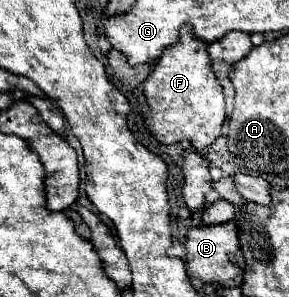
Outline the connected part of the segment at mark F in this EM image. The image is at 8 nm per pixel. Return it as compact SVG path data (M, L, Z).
M184 29L180 45L166 49L160 61L154 63L150 77L144 81L144 95L150 107L150 111L144 115L144 127L160 143L170 145L188 141L188 147L204 149L218 139L226 121L222 87L212 73L206 45L200 45L200 41L192 37L190 29Z

